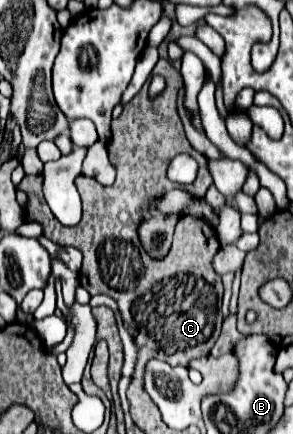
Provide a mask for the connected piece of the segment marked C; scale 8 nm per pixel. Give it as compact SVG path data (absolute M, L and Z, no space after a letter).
M158 60L154 72L166 78L166 90L156 100L148 100L150 80L146 80L142 90L124 106L138 108L138 118L132 116L122 122L118 118L112 124L112 134L142 134L142 142L148 142L148 162L134 152L122 152L118 156L118 176L112 186L102 186L94 178L80 174L76 178L76 186L82 196L80 224L74 228L64 228L54 214L50 214L50 208L42 196L42 176L24 176L18 184L18 190L28 196L26 220L42 224L48 240L60 246L76 246L84 252L80 284L90 294L108 294L118 302L124 326L140 346L136 370L144 370L152 358L164 358L172 364L186 364L186 358L208 356L222 328L222 312L218 308L222 304L224 288L212 266L212 260L220 248L216 230L202 220L180 220L174 234L174 250L162 262L148 258L138 240L138 226L146 216L150 216L150 204L168 192L166 170L174 156L190 154L198 162L198 176L194 184L186 186L186 192L192 196L202 198L214 182L208 170L208 158L190 146L178 116L176 100L178 90L182 88L180 72L170 64L170 60Z

